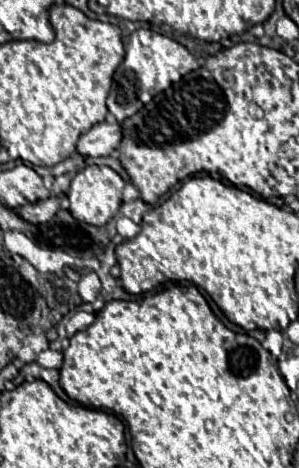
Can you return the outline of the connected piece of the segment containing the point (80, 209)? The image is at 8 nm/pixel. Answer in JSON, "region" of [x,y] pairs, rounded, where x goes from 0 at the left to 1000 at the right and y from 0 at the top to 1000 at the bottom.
{"region":[[[291,355],[284,363],[258,368],[258,376],[237,385],[224,423],[231,423],[231,453],[251,470],[304,479],[304,483],[351,483],[405,444],[405,415],[411,415],[411,380],[371,363],[371,359],[331,359],[331,355]]]}

